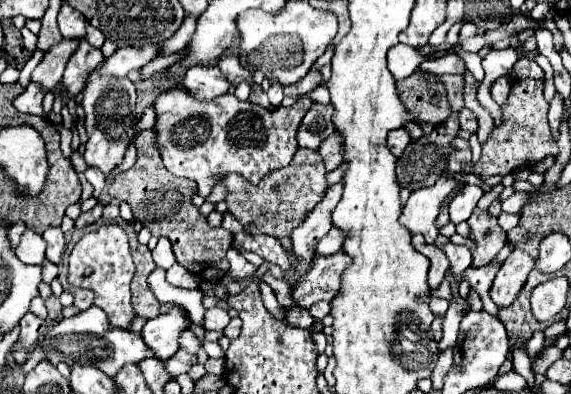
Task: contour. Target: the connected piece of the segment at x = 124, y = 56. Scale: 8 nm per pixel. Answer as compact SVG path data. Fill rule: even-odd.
M153 43L153 45L139 45L139 47L121 47L113 57L107 57L99 73L101 75L113 75L113 77L125 77L131 69L141 69L145 67L151 59L155 59L161 53L163 45Z

